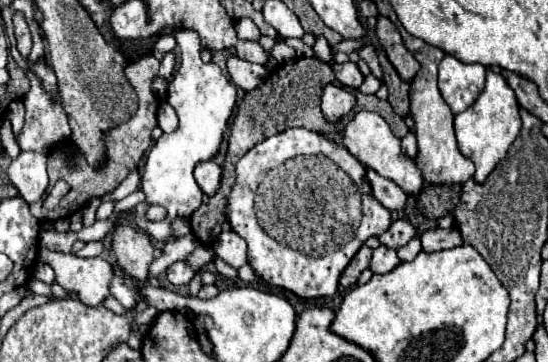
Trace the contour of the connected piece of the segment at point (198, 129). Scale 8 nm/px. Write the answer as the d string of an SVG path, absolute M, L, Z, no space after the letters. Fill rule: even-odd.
M177 29L173 37L177 41L177 47L181 49L181 67L175 73L173 81L169 81L167 101L179 117L179 127L173 133L161 135L151 147L145 161L145 169L141 173L139 187L145 195L145 201L141 205L135 205L131 211L137 229L147 233L155 241L167 241L173 235L171 231L173 219L177 217L187 219L201 205L203 191L193 177L193 169L197 163L211 159L219 151L223 131L227 127L227 121L233 113L237 99L237 87L233 85L229 75L213 61L211 63L201 61L201 39L195 31ZM149 205L163 205L167 209L167 219L159 223L147 221L143 215Z

